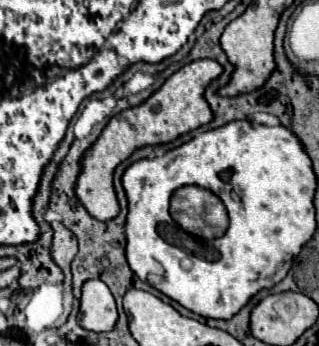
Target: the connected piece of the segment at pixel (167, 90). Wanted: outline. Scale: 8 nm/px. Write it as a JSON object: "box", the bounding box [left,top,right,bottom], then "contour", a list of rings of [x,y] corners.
{"box":[76,59,224,221],"contour":[[[214,59],[192,61],[184,65],[180,71],[176,71],[170,79],[166,79],[166,83],[148,101],[144,101],[138,107],[126,109],[110,119],[98,141],[82,157],[82,171],[76,181],[76,195],[92,217],[100,221],[110,221],[120,213],[112,177],[114,169],[124,159],[128,159],[136,149],[144,145],[170,143],[172,137],[180,137],[212,121],[214,115],[212,109],[208,107],[208,101],[204,99],[204,91],[210,81],[222,75],[222,71],[224,71],[222,65]]]}

